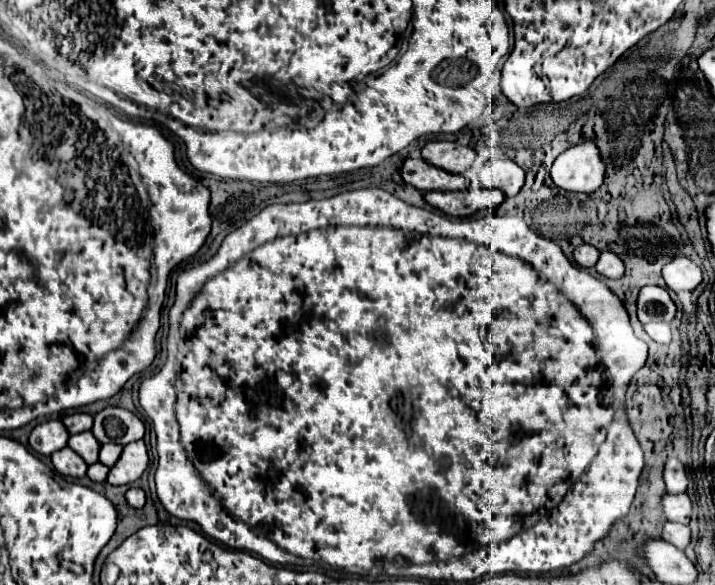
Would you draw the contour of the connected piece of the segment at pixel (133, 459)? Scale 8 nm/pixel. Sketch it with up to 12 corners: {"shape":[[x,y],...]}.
{"shape":[[143,441],[127,443],[109,469],[109,485],[137,481],[149,457]]}

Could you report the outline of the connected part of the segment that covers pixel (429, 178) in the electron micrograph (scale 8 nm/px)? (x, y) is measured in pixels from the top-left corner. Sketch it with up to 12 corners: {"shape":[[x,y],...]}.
{"shape":[[405,159],[401,177],[419,191],[461,191],[465,177],[423,159]]}

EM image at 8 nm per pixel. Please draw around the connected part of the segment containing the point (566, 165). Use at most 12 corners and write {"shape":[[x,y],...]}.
{"shape":[[591,139],[551,167],[559,189],[593,193],[605,163]]}

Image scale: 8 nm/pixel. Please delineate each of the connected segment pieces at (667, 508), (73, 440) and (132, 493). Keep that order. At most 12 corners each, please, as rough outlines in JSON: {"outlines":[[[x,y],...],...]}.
{"outlines":[[[663,493],[669,521],[689,523],[691,501],[685,493]],[[91,431],[67,443],[87,465],[97,461],[99,443]],[[131,487],[125,499],[131,507],[145,505],[145,493]]]}

